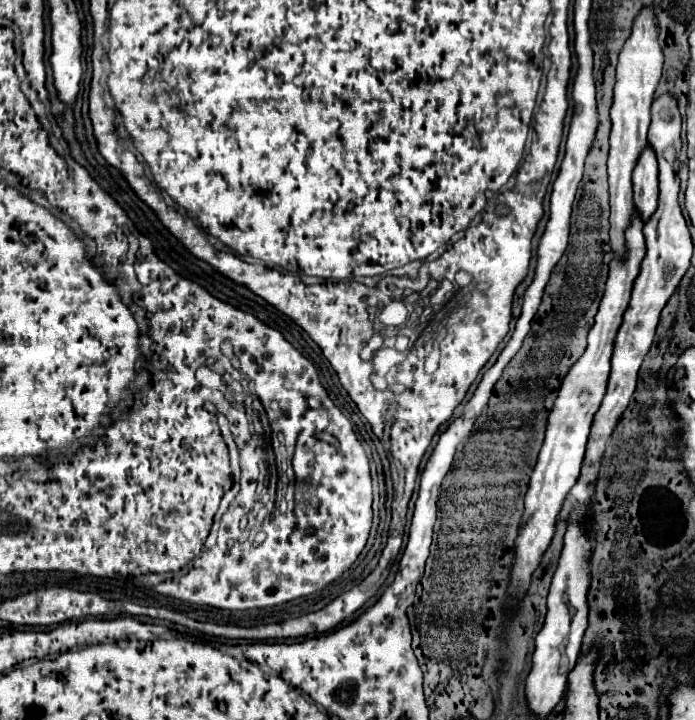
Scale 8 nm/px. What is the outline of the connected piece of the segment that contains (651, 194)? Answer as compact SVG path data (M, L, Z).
M650 146L642 152L634 168L632 182L634 182L634 204L638 218L646 222L656 212L658 206L658 162Z

